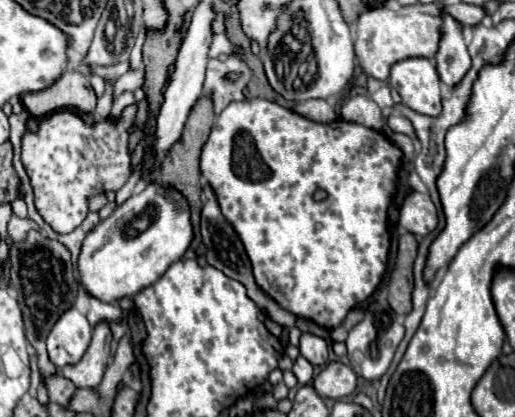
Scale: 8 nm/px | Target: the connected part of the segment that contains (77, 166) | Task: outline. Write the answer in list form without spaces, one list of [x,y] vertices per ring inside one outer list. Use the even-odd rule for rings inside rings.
[[[129,106],[123,110],[119,120],[103,120],[97,124],[85,124],[77,114],[73,114],[71,110],[61,110],[55,112],[43,120],[39,120],[39,130],[37,132],[27,132],[23,138],[23,154],[21,160],[25,164],[25,170],[31,178],[33,190],[35,190],[35,206],[39,210],[39,214],[45,218],[45,222],[49,222],[53,226],[55,232],[59,234],[67,234],[71,230],[75,230],[87,216],[89,208],[87,208],[87,198],[91,194],[99,194],[105,190],[113,190],[117,192],[131,174],[131,158],[129,158],[129,126],[133,124],[137,106]]]

